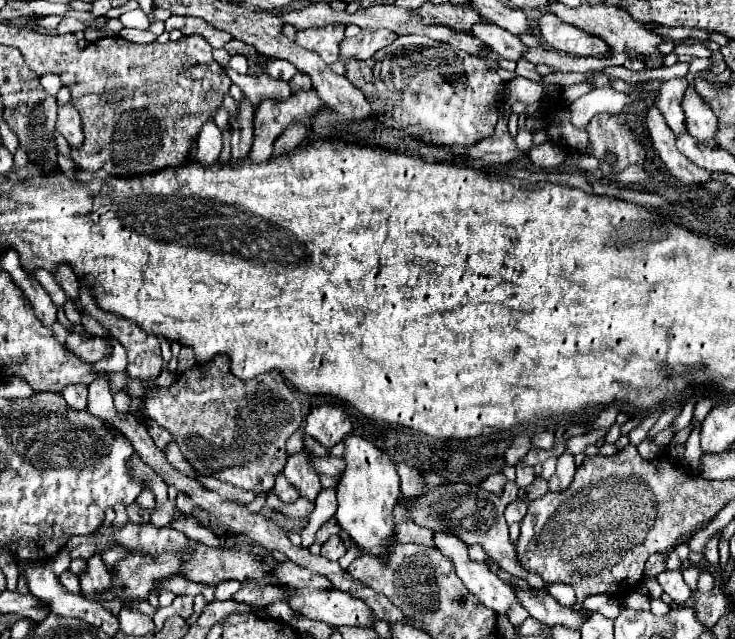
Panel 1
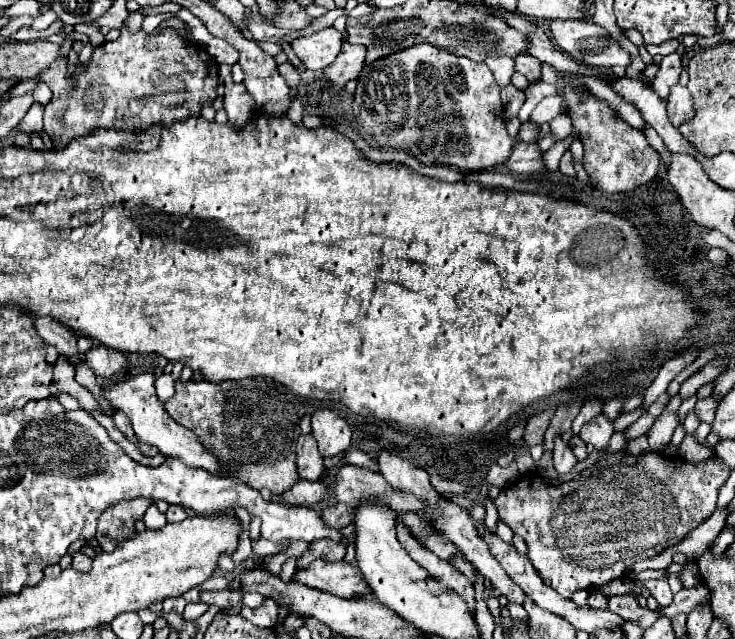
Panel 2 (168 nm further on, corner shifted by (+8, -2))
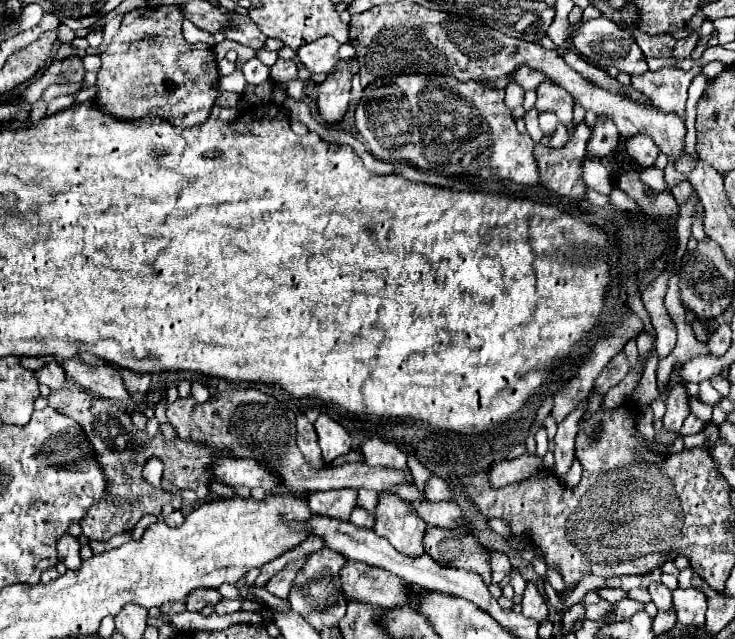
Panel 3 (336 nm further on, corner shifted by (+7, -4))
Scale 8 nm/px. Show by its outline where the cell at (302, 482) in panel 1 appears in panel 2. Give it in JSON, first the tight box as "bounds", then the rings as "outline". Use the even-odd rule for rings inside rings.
{"bounds":[296,434,324,480],"outline":[[[312,434],[298,438],[296,454],[298,454],[298,474],[302,474],[304,480],[318,480],[320,474],[324,472],[324,464]]]}

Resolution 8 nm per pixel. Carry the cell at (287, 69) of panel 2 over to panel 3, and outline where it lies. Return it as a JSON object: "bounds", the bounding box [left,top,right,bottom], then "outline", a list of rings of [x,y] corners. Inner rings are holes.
{"bounds":[271,60,297,84],"outline":[[[277,60],[273,66],[271,66],[271,78],[279,80],[281,84],[287,84],[291,80],[297,78],[297,66],[293,60]]]}

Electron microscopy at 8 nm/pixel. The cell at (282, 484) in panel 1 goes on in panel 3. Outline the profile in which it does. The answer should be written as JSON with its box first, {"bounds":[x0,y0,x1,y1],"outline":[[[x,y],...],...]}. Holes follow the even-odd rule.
{"bounds":[307,490,357,520],"outline":[[[327,490],[327,492],[311,492],[307,496],[307,504],[313,514],[331,516],[337,520],[349,520],[351,510],[355,508],[357,490]]]}

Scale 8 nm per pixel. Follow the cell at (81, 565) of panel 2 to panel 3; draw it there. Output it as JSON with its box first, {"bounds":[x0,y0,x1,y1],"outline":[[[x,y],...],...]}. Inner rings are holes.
{"bounds":[57,534,83,570],"outline":[[[69,534],[61,536],[59,542],[57,542],[57,550],[59,550],[59,558],[63,560],[63,564],[69,570],[75,570],[75,568],[81,566],[83,560],[81,560],[81,554],[79,554],[79,542],[73,536],[69,536]]]}

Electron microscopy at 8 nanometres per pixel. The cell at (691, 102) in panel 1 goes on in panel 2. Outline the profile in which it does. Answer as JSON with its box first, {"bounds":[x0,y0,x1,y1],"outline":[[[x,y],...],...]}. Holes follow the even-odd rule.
{"bounds":[668,84,694,128],"outline":[[[676,84],[670,88],[670,94],[668,94],[668,118],[670,122],[678,128],[682,122],[690,120],[694,116],[694,110],[692,110],[692,102],[690,102],[690,92],[688,88]]]}

